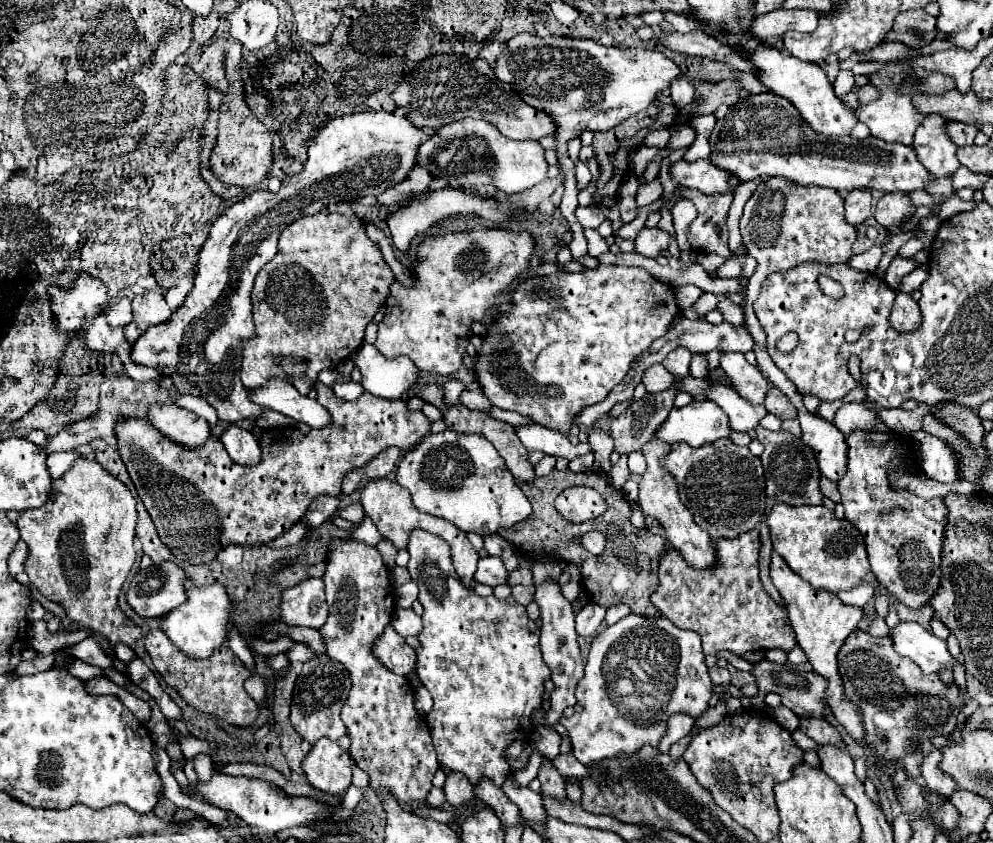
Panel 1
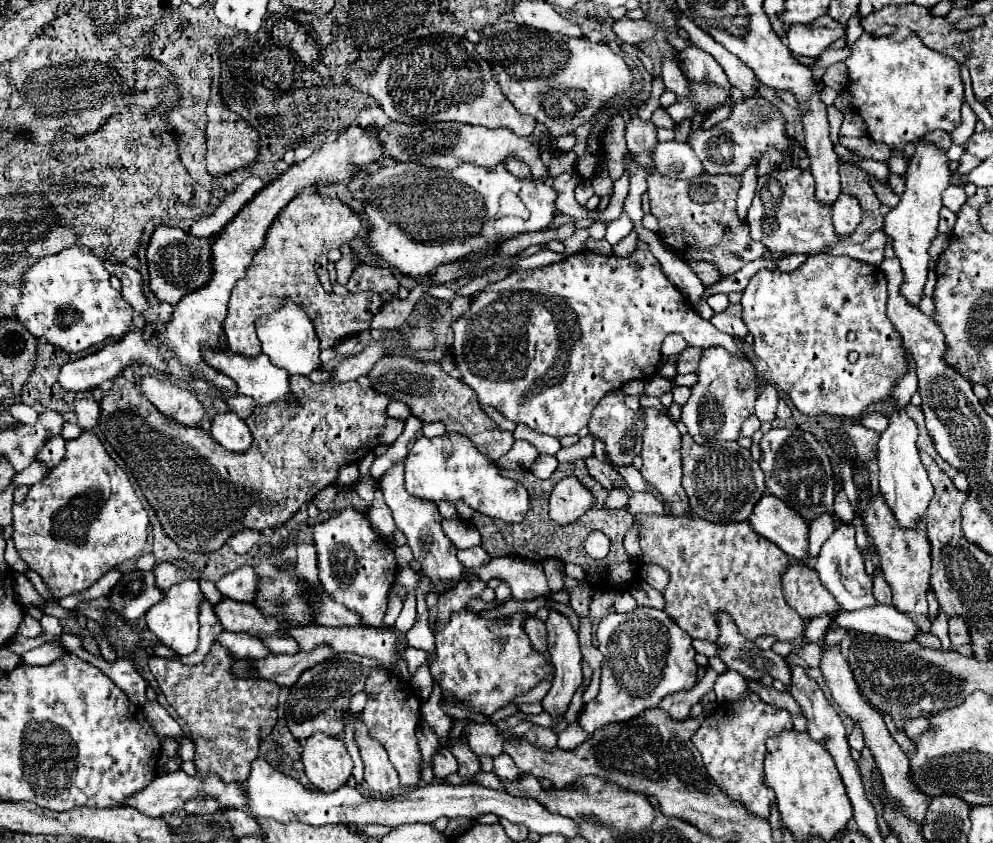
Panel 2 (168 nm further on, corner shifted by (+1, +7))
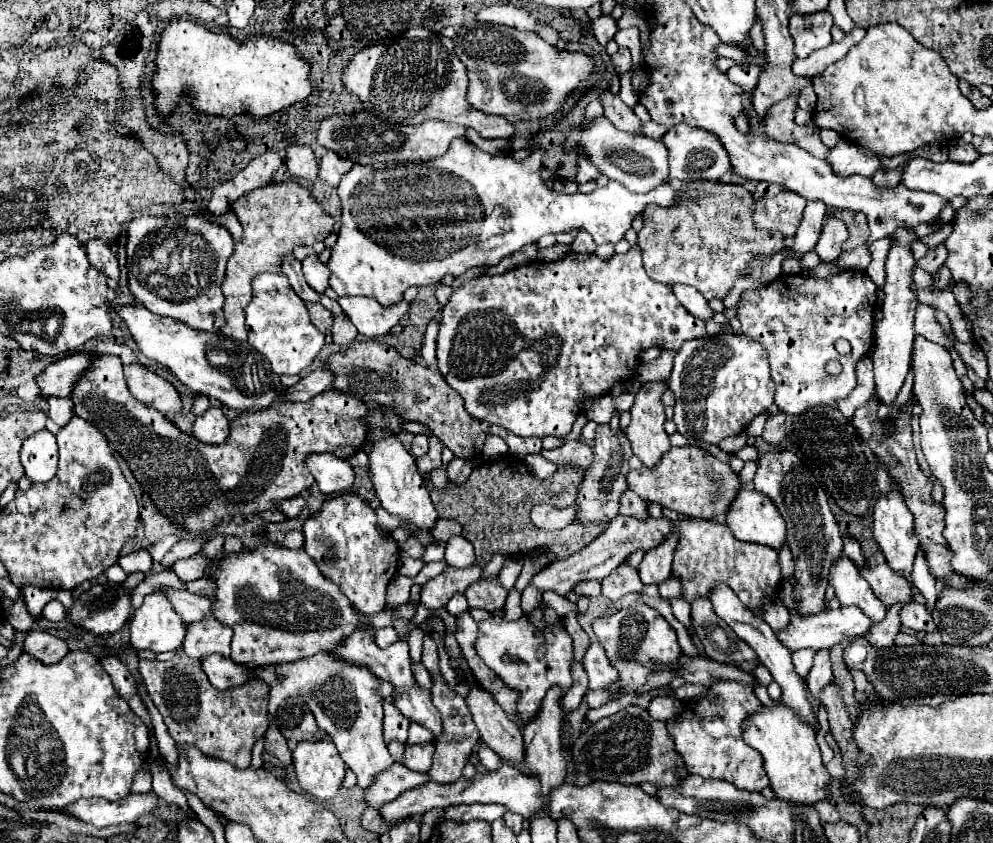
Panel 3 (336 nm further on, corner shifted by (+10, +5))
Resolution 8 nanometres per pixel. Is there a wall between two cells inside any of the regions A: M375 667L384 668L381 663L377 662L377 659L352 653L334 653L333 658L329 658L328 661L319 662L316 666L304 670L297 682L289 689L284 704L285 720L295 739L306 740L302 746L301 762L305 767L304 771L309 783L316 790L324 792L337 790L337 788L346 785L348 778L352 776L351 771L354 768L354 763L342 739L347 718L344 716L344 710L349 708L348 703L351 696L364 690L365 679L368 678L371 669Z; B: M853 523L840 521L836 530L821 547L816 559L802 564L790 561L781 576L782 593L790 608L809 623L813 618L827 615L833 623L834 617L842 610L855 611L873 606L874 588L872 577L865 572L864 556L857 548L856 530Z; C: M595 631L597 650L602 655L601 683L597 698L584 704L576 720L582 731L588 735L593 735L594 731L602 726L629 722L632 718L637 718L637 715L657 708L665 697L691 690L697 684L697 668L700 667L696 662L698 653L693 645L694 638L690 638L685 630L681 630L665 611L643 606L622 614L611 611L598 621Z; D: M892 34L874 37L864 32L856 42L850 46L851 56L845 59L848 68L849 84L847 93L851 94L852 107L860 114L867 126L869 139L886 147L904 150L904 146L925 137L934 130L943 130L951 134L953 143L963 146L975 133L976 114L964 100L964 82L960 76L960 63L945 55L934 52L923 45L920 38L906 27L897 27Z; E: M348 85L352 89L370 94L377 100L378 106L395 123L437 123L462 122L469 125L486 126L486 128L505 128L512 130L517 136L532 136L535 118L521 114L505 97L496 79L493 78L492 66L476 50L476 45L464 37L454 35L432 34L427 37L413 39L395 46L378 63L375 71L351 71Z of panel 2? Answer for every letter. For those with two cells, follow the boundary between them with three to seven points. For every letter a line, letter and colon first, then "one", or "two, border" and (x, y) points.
A: two, border (341, 736), (316, 731), (305, 739)
B: two, border (810, 563), (820, 583), (842, 609)
C: one
D: two, border (964, 100), (960, 107), (960, 123), (949, 133)
E: one

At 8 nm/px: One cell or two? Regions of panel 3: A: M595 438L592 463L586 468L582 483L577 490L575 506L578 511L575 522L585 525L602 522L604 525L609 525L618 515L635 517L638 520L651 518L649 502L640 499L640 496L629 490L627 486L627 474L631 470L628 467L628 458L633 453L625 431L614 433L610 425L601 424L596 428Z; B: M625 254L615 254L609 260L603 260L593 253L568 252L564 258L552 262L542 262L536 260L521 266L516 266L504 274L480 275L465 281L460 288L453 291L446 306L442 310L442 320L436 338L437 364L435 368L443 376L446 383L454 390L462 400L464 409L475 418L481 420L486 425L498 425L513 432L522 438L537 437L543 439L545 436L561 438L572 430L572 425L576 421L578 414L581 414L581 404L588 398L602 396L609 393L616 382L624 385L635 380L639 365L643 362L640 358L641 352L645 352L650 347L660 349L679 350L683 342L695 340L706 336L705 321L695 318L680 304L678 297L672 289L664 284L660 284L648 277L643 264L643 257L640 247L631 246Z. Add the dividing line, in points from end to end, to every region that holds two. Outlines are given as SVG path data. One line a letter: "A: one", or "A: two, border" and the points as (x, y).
A: two, border (627, 489), (621, 494), (619, 499), (619, 512), (621, 514)
B: one

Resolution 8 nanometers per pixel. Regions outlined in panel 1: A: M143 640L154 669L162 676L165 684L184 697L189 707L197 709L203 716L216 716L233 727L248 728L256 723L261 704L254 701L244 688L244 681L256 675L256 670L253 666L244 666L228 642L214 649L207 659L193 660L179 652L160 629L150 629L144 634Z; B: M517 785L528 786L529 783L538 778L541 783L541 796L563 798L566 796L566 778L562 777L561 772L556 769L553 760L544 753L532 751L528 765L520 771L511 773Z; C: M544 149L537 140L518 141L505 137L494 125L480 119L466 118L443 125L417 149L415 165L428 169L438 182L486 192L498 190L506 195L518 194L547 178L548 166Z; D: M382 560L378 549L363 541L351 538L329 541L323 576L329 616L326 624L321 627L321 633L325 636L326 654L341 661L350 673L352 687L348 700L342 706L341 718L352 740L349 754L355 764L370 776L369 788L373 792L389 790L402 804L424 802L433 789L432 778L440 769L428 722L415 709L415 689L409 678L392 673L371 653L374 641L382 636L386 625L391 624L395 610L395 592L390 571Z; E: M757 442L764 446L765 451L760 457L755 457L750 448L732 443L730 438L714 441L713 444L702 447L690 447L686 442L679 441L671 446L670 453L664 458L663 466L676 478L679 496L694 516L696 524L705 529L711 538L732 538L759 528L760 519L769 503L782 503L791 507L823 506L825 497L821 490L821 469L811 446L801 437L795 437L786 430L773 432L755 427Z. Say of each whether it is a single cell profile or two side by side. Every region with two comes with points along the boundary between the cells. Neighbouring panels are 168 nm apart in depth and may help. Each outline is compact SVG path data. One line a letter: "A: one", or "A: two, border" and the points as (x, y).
A: one
B: two, border (546, 756), (539, 765), (537, 777)
C: one
D: one
E: two, border (759, 457), (764, 477), (764, 492), (768, 503)

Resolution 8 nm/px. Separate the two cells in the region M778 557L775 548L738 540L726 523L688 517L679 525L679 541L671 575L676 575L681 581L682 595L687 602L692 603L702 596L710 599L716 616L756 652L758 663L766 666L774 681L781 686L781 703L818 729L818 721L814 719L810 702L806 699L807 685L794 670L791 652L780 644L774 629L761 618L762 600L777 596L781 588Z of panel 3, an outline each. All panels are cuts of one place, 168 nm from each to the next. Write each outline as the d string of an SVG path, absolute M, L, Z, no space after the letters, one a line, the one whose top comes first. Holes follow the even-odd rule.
M688 517L679 525L679 541L671 575L676 575L681 581L682 595L689 603L702 596L708 597L715 584L725 583L741 603L761 617L762 600L777 596L781 588L778 557L775 548L738 540L726 523Z
M715 584L715 587L708 594L708 599L710 599L716 616L724 620L725 624L728 624L736 636L756 652L759 658L758 663L766 666L771 672L774 681L781 686L783 689L781 703L792 708L792 711L797 716L800 716L803 720L807 720L814 729L818 729L818 721L814 719L810 702L806 699L807 685L804 685L800 676L796 674L794 664L792 664L791 652L788 651L788 648L780 644L776 633L774 633L774 629L768 623L764 622L763 618L756 616L744 603L741 603L740 598L729 588L728 584Z

